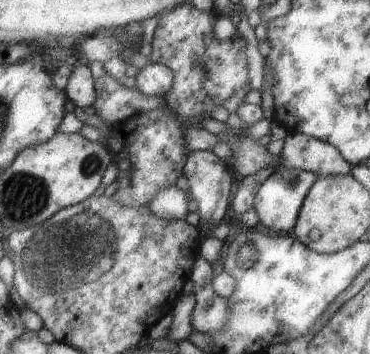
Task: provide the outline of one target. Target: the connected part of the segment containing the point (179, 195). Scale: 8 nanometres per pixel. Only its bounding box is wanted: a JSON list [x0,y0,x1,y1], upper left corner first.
[148,186,190,221]

